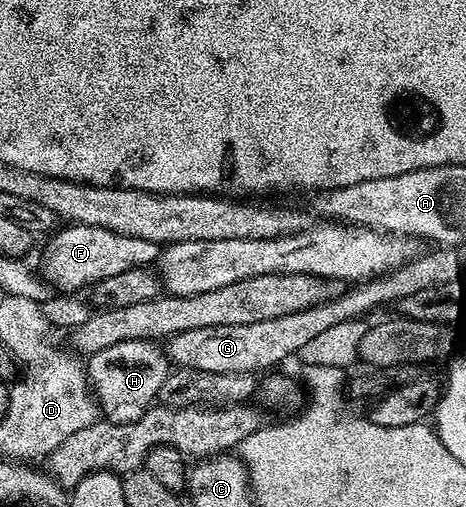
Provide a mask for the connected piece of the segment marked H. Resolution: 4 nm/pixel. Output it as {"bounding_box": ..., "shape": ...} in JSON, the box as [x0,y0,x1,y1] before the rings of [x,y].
{"bounding_box":[85,340,172,424],"shape":[[[129,340],[116,342],[116,346],[108,346],[108,350],[100,350],[85,361],[86,379],[90,381],[92,395],[100,409],[101,415],[112,424],[136,422],[155,403],[158,395],[163,395],[166,379],[172,375],[172,364],[167,353],[162,352],[152,340]]]}

